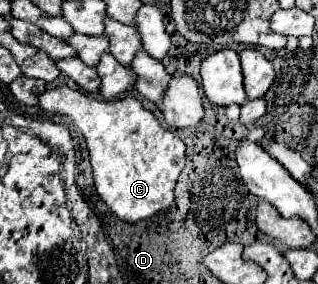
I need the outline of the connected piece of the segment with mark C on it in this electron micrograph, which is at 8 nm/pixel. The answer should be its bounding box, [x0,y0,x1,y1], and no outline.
[39,86,185,222]

